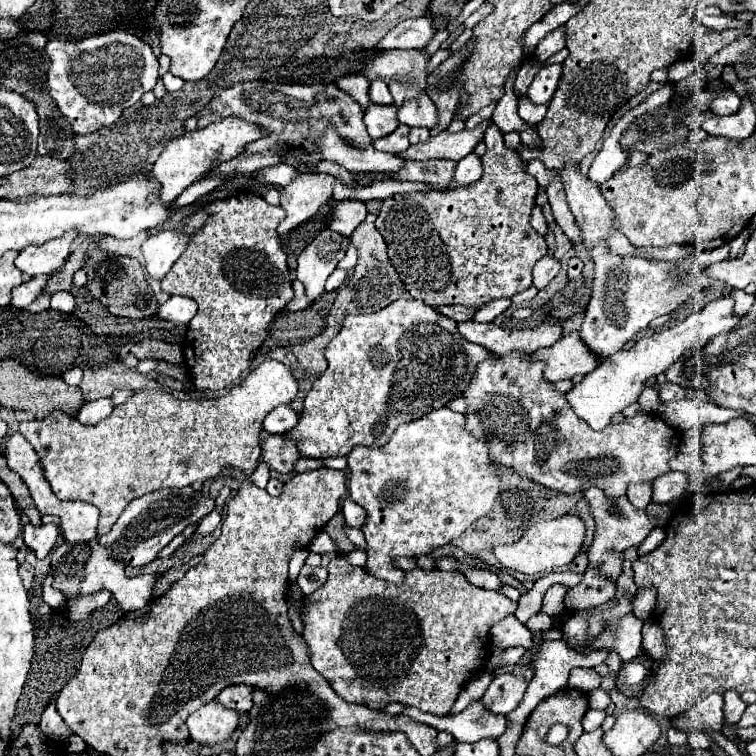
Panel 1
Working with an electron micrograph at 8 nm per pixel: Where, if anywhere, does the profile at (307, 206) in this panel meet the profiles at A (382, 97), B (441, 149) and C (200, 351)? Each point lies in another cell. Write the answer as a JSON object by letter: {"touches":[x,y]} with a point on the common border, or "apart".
{"A":"apart","B":"apart","C":{"touches":[281,220]}}

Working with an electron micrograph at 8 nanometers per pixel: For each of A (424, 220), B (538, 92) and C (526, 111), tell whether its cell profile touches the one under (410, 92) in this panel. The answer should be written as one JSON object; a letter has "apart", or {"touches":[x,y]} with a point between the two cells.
{"A":"apart","B":"apart","C":"apart"}

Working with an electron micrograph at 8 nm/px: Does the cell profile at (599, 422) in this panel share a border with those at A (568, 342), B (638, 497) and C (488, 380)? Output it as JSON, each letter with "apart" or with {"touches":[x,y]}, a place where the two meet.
{"A":{"touches":[594,369]},"B":"apart","C":{"touches":[583,418]}}

